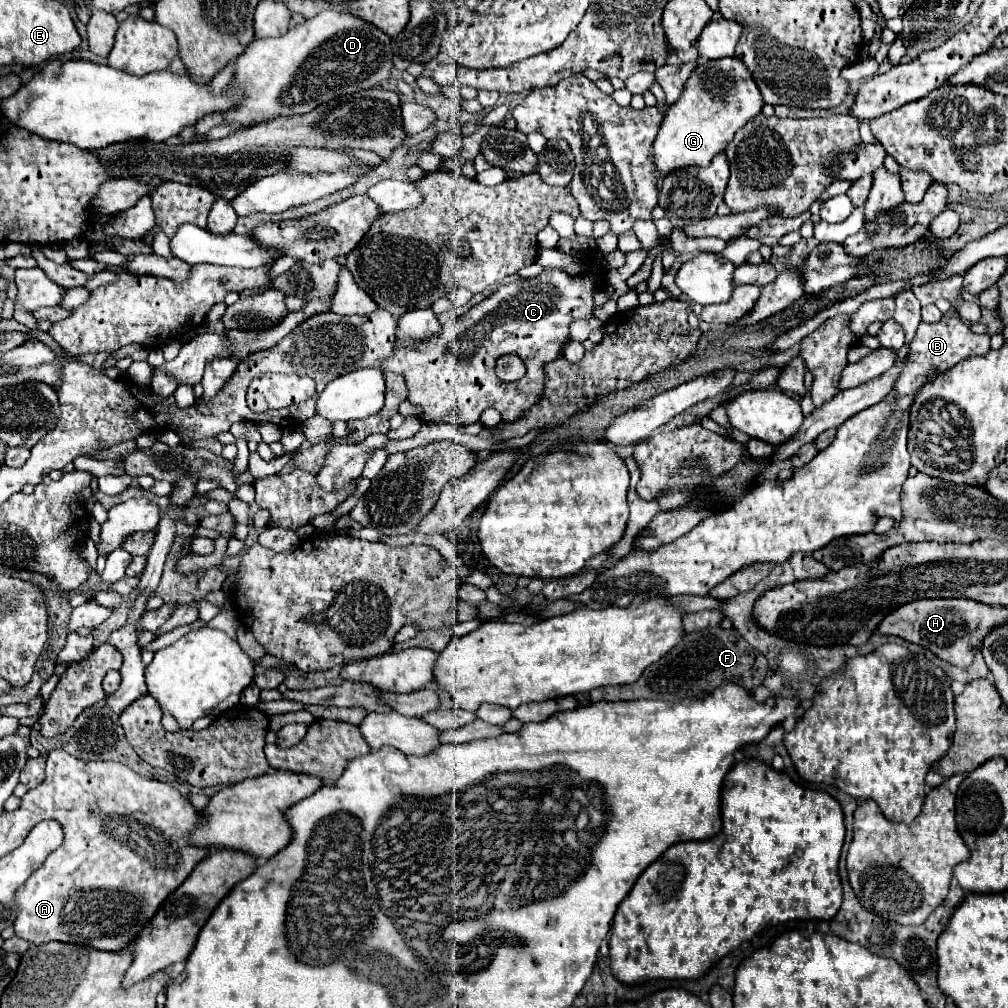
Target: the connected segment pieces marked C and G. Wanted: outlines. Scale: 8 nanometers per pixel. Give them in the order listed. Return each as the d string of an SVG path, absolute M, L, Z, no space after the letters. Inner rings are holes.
M546 269L554 271L552 285L536 285L534 279L522 279L516 283L510 283L502 287L498 293L494 293L490 299L484 299L482 303L474 305L468 313L464 313L454 323L446 323L442 327L442 333L436 339L428 339L424 343L418 343L416 347L410 347L410 343L404 343L404 347L396 349L392 357L388 357L380 367L384 371L400 373L406 379L408 385L408 401L422 407L422 421L446 421L454 427L480 423L480 415L484 409L492 407L496 409L504 421L516 421L520 419L538 399L538 395L544 389L544 365L548 361L554 361L562 357L564 343L568 341L568 325L574 319L590 319L592 317L592 295L596 293L596 285L600 283L600 277L594 273L586 275L566 275L560 269ZM514 353L522 359L526 365L526 375L518 381L506 383L496 377L496 359Z
M698 59L698 65L688 77L680 99L666 109L662 127L656 135L652 149L656 175L666 177L682 167L708 167L712 163L712 157L722 153L734 139L734 133L742 129L744 123L748 123L752 117L756 117L762 107L762 95L740 59ZM718 73L724 73L724 77L716 77Z

